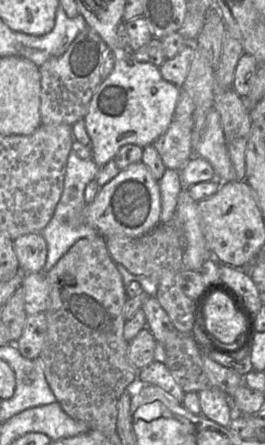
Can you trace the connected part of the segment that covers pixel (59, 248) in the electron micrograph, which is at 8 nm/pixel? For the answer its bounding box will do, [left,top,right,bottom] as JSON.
[41,151,120,274]

